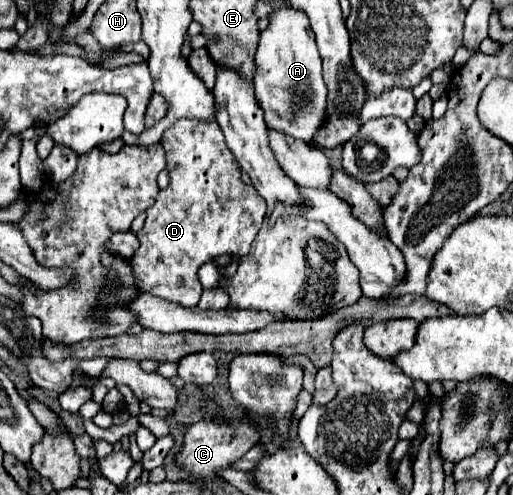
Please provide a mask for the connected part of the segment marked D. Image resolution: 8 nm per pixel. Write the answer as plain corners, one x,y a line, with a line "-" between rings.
179,120
175,128
169,128
163,134
161,146
167,154
167,172
171,182
165,190
159,192
155,204
147,210
147,220
137,232
141,246
131,258
131,264
141,292
149,292
181,306
197,306
203,292
203,286
197,278
199,266
221,254
239,258
245,256
263,224
267,204
253,186
243,184
241,168
235,156
231,156
231,150
225,146
223,132
217,124
195,124
195,120

